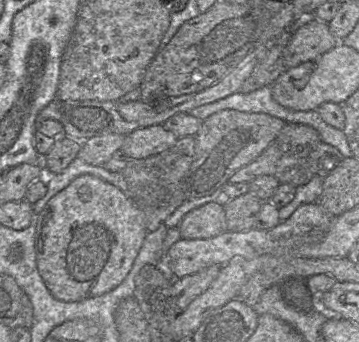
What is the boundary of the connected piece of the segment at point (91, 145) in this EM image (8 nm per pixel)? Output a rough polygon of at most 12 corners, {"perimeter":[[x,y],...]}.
{"perimeter":[[106,134],[82,142],[78,157],[103,166],[126,135]]}

